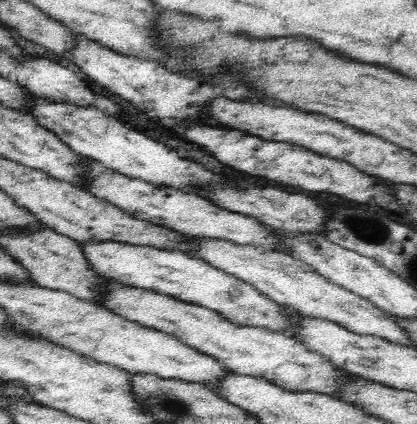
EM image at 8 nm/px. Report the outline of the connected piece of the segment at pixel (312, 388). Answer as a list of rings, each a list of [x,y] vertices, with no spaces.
[[[114,282],[114,285],[108,287],[108,291],[104,295],[104,306],[111,312],[125,317],[128,321],[134,321],[144,327],[173,335],[176,339],[196,349],[196,351],[213,356],[217,361],[224,364],[226,370],[230,370],[230,372],[235,372],[242,376],[264,378],[264,380],[270,381],[284,390],[290,390],[290,392],[320,393],[339,399],[339,389],[348,380],[360,378],[336,368],[326,358],[322,357],[320,353],[310,351],[296,337],[252,326],[234,325],[232,322],[225,320],[218,312],[212,311],[212,309],[189,305],[188,303],[165,297],[160,293],[136,289]]]

